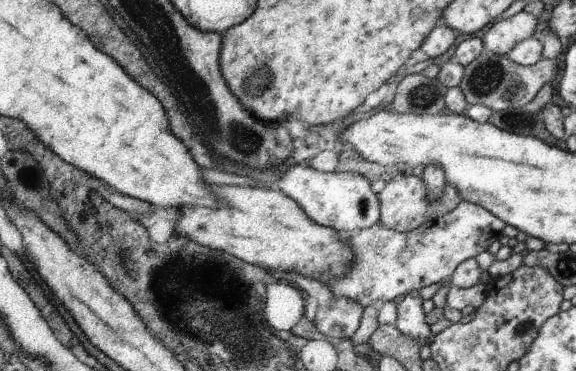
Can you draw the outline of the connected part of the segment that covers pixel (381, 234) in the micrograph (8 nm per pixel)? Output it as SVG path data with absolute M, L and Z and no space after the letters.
M460 202L460 205L456 206L456 209L453 209L450 213L443 215L438 221L433 222L432 225L428 225L426 227L415 229L411 232L400 232L399 230L393 230L392 228L382 226L382 225L373 225L372 227L355 231L354 233L347 233L346 237L344 237L344 241L347 243L349 248L353 249L353 258L354 263L351 267L351 271L348 274L345 274L345 277L341 280L333 280L332 282L324 282L331 287L331 290L338 297L347 297L357 301L361 306L368 307L368 305L372 305L374 308L380 309L382 304L388 303L394 299L398 299L398 296L402 297L402 295L406 295L410 290L420 290L421 288L425 288L426 286L435 286L437 283L442 282L443 280L450 279L451 275L456 271L456 268L467 259L474 258L482 251L488 250L490 244L499 239L502 235L502 231L504 231L504 227L506 227L507 223L502 221L502 218L497 218L494 214L491 214L488 210L485 210L481 205L472 203L472 202Z

